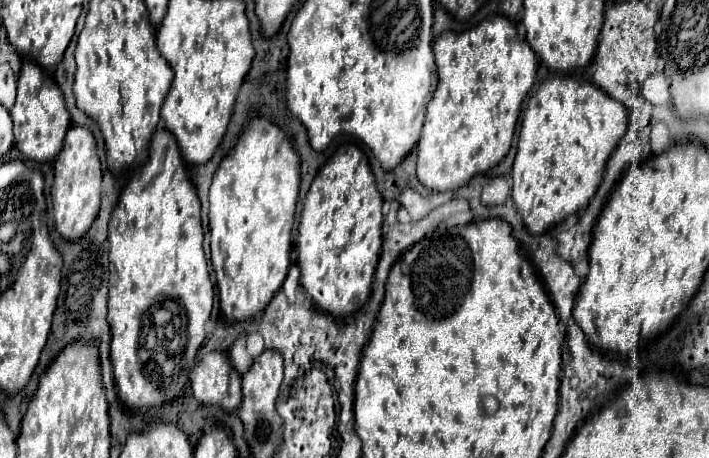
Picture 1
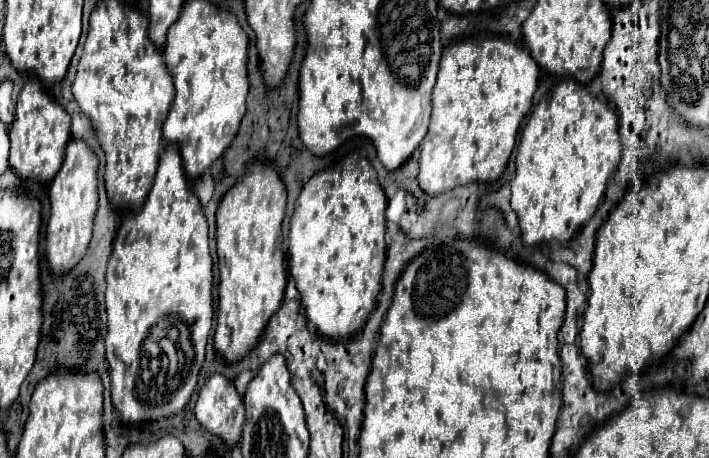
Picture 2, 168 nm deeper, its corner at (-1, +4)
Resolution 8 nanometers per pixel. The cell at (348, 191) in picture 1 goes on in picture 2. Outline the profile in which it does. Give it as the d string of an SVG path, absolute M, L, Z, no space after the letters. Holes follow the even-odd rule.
M358 153L344 159L334 169L318 171L300 191L294 215L290 219L288 235L288 273L292 275L306 319L326 339L348 339L354 337L368 321L376 297L382 289L382 271L386 261L386 195L378 185L376 171L368 159Z

